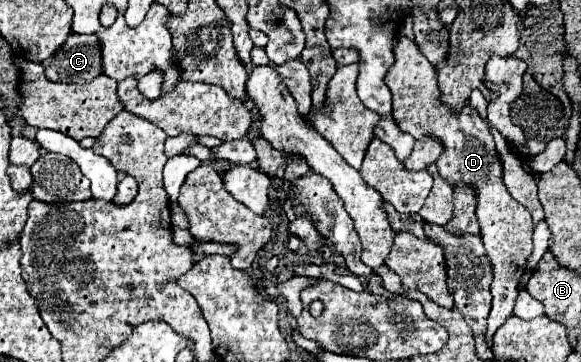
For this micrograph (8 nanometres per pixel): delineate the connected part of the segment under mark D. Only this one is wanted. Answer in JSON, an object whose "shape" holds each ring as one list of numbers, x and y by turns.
{"shape":[[399,34,393,38,393,54,395,64,389,68,385,76,385,84,393,92,393,118,403,132,409,132,415,138,435,138,443,144,443,154,437,160,437,170,445,182,451,186,471,184,477,196,477,218,481,224,481,240,493,266,493,282,491,282,491,314,487,324,487,340,491,344,491,336,495,330,513,314,513,304,519,292,519,278,525,272,527,258,531,256,533,242,533,218,525,206,521,206,503,184,503,166,499,152,493,142,493,134,487,122,479,116,475,108,469,104,463,106,461,112,455,112,441,100,441,90,437,84,435,66,419,52,417,44]]}

